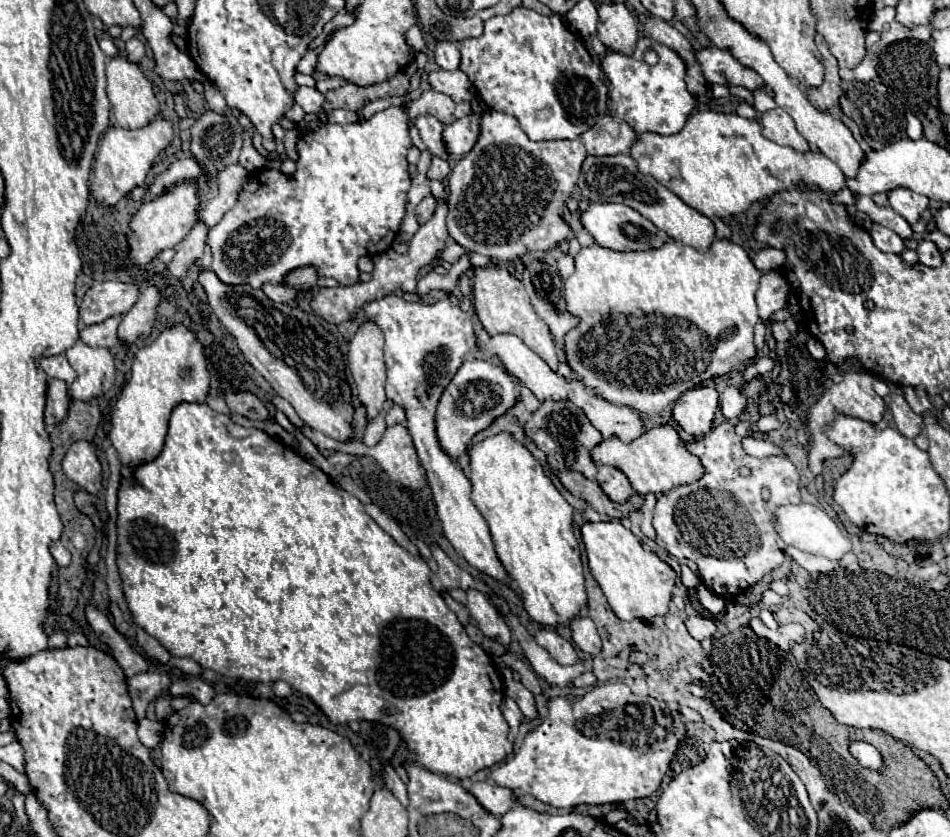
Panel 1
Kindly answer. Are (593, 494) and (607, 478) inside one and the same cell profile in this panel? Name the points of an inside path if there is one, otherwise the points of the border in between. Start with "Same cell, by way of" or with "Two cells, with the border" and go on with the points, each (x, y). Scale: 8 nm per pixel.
Two cells, with the border (595, 479), (602, 487), (604, 494), (612, 502), (626, 503), (637, 493)

